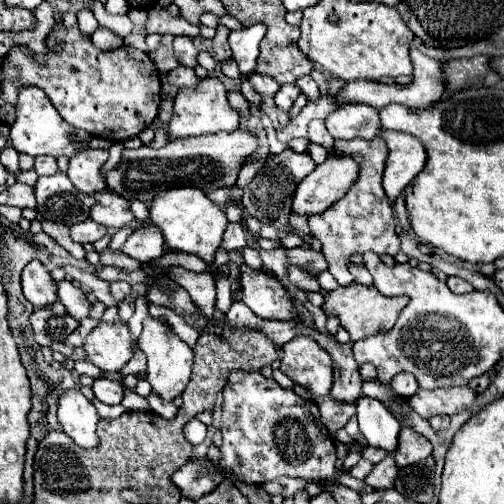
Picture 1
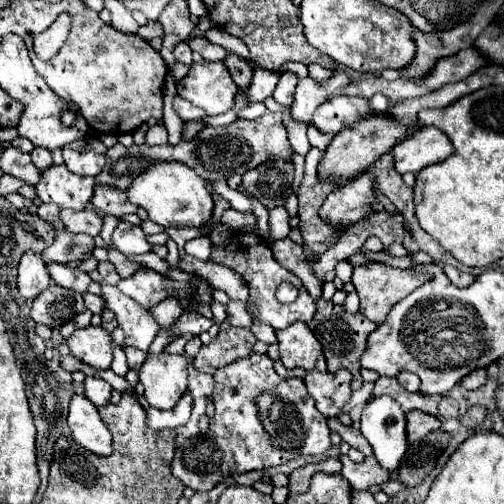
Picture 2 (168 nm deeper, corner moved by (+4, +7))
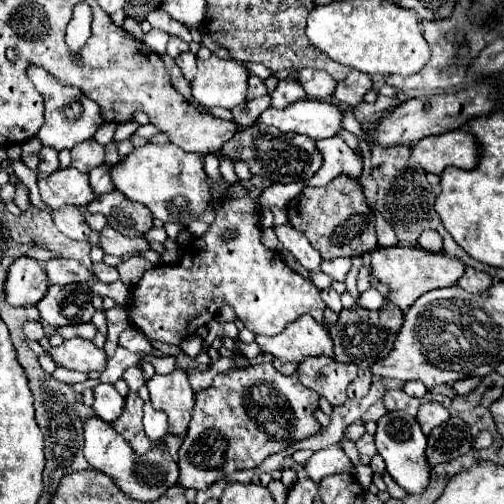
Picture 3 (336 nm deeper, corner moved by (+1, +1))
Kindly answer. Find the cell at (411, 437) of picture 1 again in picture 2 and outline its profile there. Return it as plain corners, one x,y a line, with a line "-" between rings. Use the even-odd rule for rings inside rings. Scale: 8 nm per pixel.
409,411
407,413
407,441
415,443
421,441
427,433
437,431
441,427
439,419
423,413
423,411

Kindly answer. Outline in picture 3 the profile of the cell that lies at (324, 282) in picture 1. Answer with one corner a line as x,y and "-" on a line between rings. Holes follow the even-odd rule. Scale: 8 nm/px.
321,270
311,272
310,275
312,282
314,282
314,285
319,290
331,288
332,283
334,282
333,278
331,278
329,275
322,272

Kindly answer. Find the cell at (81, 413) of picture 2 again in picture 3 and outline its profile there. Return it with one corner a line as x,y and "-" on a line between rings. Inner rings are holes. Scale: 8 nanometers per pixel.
92,417
84,425
84,455
92,469
102,471
104,475
112,477
120,491
124,491
128,497
138,501
156,501
160,495
164,495
170,487
178,483
178,463
172,459
168,447
164,443
154,445
154,449
148,449
146,455
138,455
132,451
130,443
118,435
112,425
104,423
100,417

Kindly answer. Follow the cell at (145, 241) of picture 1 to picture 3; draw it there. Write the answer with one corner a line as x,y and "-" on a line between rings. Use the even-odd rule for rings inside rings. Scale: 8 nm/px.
106,225
102,231
100,231
100,247
104,249
104,253
108,255
126,255
126,253
136,253
136,251
144,251
148,249
148,241
146,239
130,239
130,237
124,237
120,235
116,229
112,229
110,225

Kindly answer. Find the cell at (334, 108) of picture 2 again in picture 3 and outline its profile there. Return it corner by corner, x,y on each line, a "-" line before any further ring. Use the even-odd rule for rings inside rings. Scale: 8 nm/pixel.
298,99
284,109
266,109
260,115
260,123
272,125
284,133
304,133
312,139
334,137
342,127
342,111
328,101

